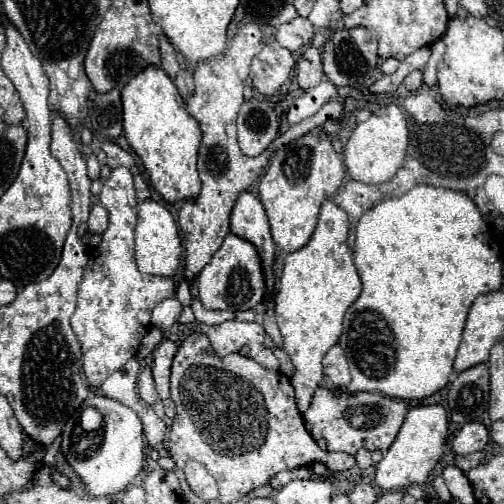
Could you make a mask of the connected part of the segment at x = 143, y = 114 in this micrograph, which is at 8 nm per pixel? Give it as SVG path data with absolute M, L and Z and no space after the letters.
M158 66L144 68L122 88L122 124L130 148L140 156L152 186L168 202L196 198L200 178L196 170L202 132L198 122L186 112L174 80Z

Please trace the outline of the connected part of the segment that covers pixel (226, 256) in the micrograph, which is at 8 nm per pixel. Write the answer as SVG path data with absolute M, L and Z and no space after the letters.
M228 234L220 250L198 274L200 302L208 310L252 310L264 300L264 274L256 248L240 236Z

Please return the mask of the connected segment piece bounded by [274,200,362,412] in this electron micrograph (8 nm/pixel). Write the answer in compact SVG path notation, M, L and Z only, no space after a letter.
M326 200L322 204L322 210L320 210L316 232L312 234L310 242L304 248L300 248L300 250L296 250L296 252L292 252L292 254L288 254L284 258L282 276L278 280L278 294L276 294L274 312L276 312L278 328L280 328L282 336L284 336L284 350L288 352L290 360L296 366L296 374L292 376L290 382L292 382L292 386L296 390L296 404L298 404L300 412L306 412L306 408L310 406L314 390L318 388L318 384L324 378L322 358L338 342L338 338L342 334L344 314L362 292L360 276L356 272L356 266L354 266L354 260L352 260L352 252L350 252L346 240L348 240L348 216L332 200Z

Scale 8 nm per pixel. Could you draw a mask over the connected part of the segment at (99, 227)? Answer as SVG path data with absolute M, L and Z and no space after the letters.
M94 204L88 218L88 234L102 234L108 228L108 212L102 204Z

